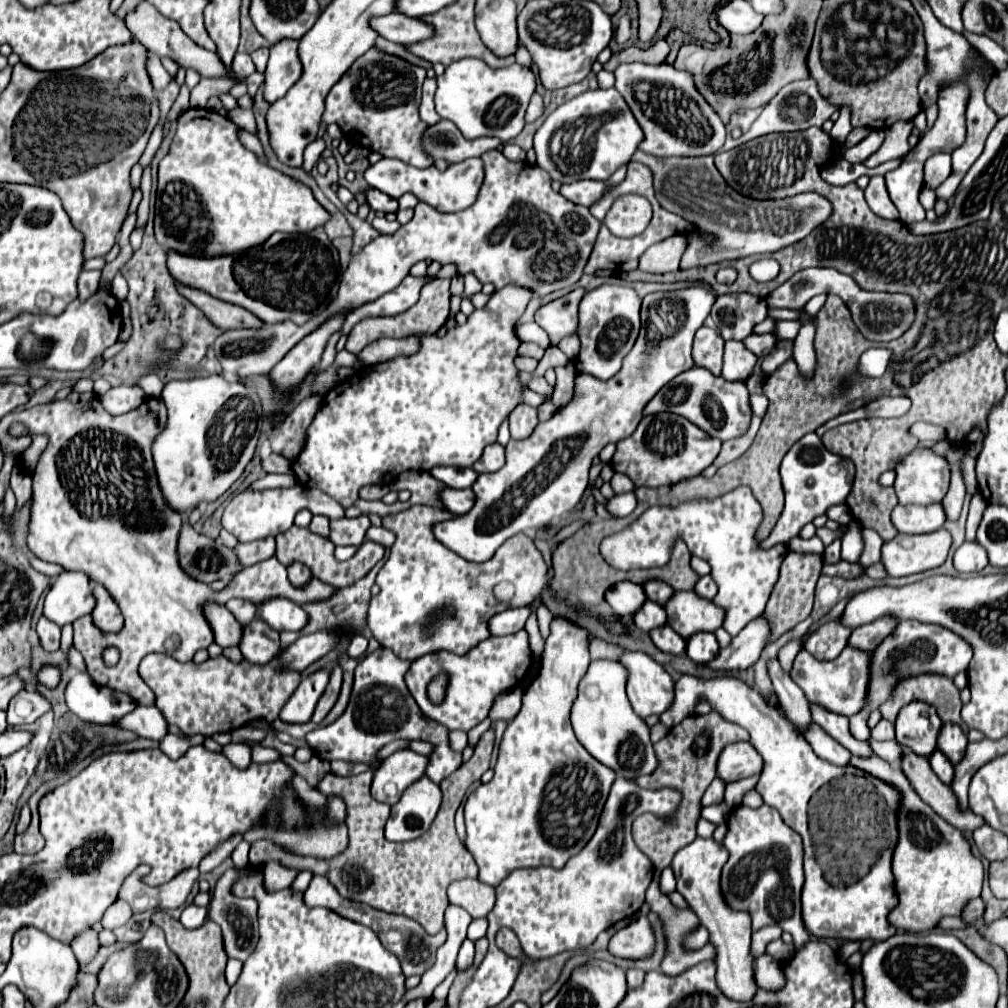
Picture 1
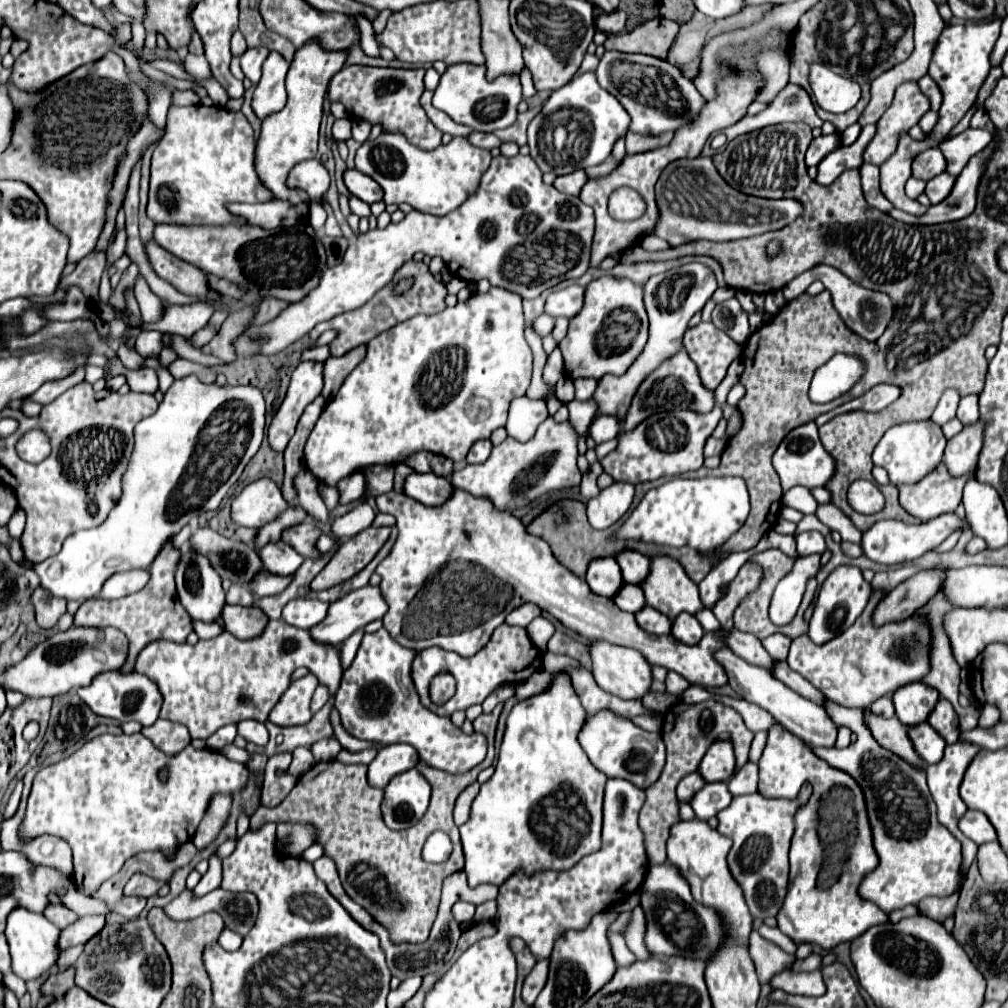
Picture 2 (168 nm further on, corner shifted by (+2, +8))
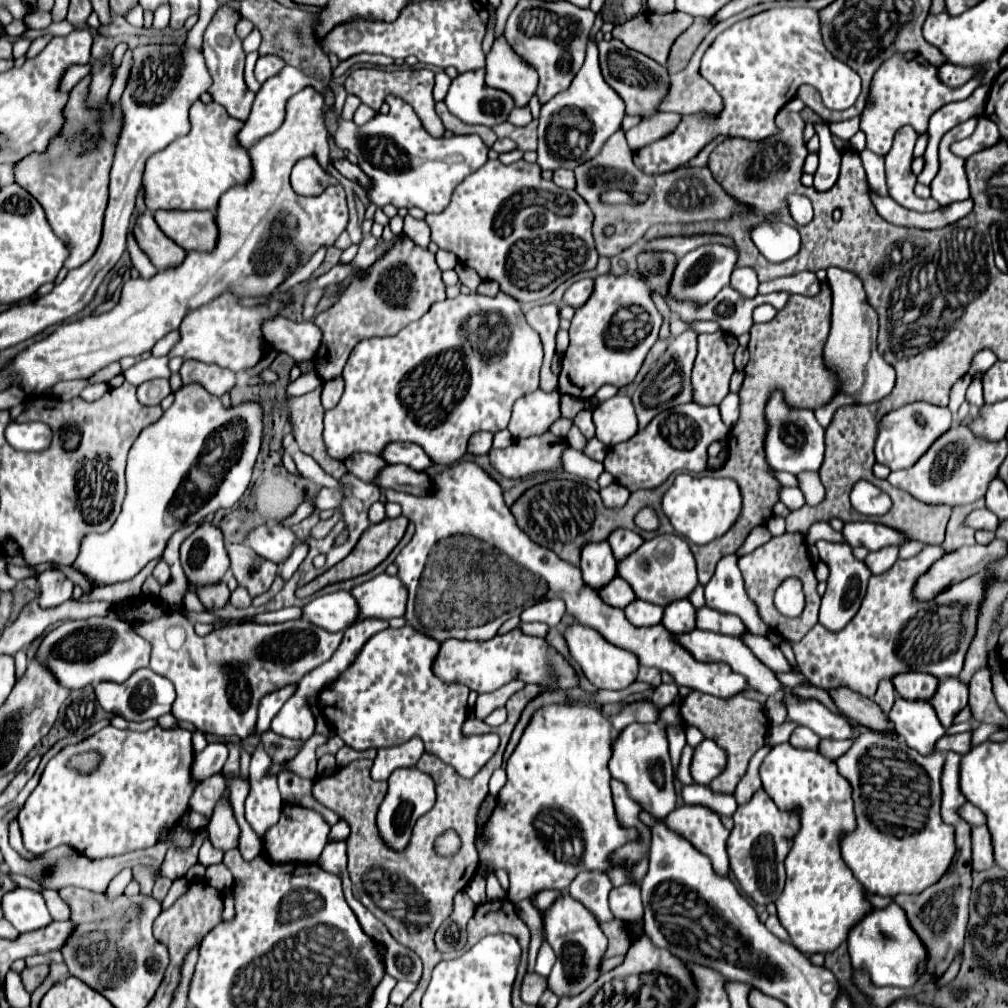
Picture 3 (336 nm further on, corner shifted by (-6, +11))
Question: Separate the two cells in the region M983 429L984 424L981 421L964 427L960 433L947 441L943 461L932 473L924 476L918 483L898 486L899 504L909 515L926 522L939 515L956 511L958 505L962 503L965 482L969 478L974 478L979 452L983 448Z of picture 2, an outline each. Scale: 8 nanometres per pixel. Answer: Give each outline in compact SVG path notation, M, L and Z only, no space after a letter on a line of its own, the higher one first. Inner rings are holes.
M983 422L964 427L946 443L943 464L947 472L956 478L974 473L979 452L983 448Z
M942 462L918 483L898 486L899 504L921 522L953 513L962 503L962 491L969 478L974 478L974 473L956 478Z

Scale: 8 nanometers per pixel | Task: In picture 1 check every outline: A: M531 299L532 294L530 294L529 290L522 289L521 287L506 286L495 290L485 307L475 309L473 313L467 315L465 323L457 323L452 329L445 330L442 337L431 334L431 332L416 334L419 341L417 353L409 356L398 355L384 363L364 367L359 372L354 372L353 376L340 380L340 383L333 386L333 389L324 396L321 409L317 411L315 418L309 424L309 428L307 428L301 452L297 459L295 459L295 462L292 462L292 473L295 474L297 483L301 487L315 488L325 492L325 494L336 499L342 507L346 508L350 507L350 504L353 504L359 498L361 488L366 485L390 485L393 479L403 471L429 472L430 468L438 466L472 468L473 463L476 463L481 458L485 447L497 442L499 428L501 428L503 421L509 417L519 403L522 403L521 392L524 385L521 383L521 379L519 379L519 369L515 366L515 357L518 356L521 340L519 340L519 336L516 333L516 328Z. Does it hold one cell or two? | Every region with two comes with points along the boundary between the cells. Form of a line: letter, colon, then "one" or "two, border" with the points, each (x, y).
A: one

